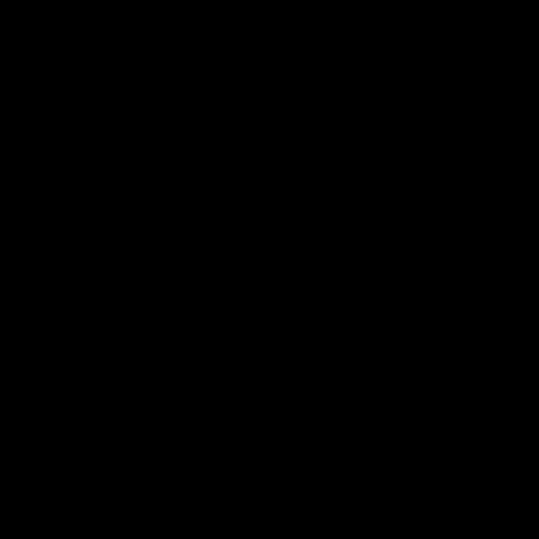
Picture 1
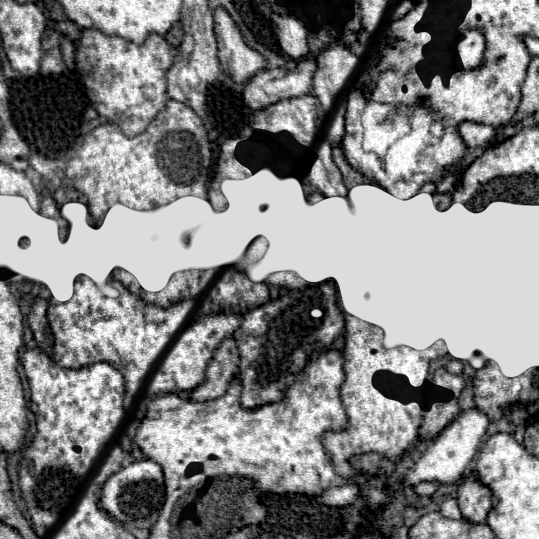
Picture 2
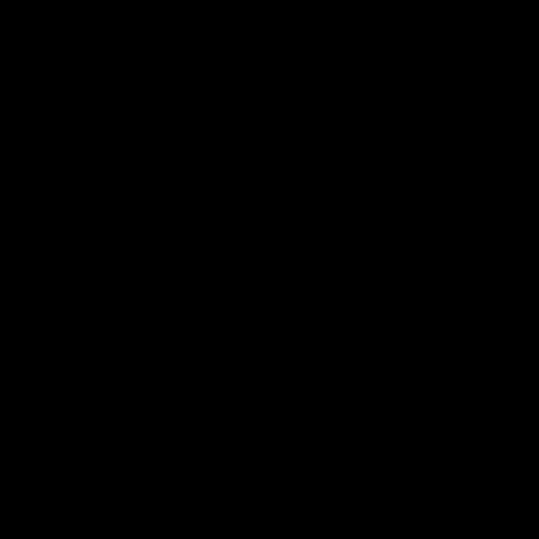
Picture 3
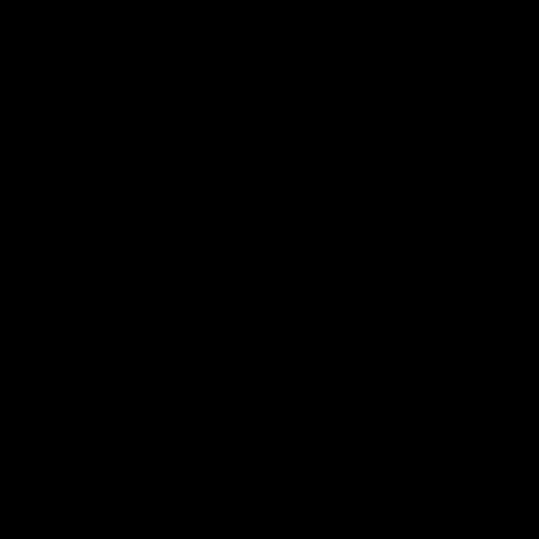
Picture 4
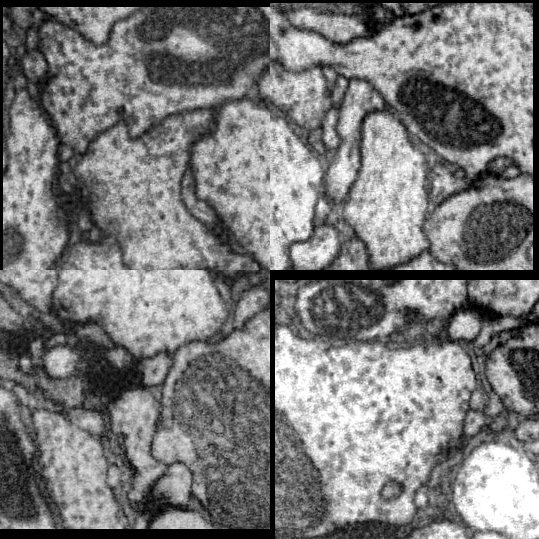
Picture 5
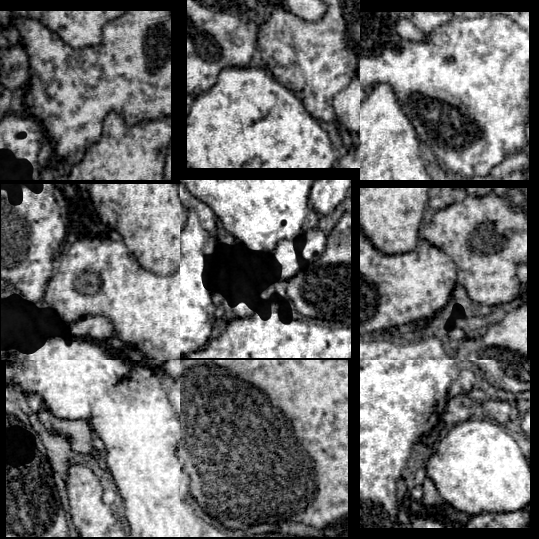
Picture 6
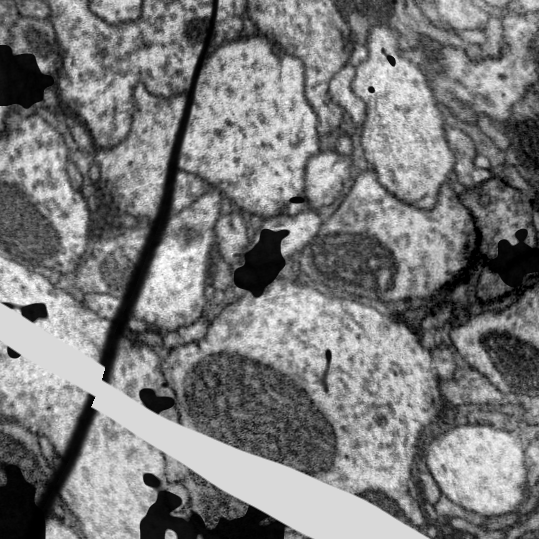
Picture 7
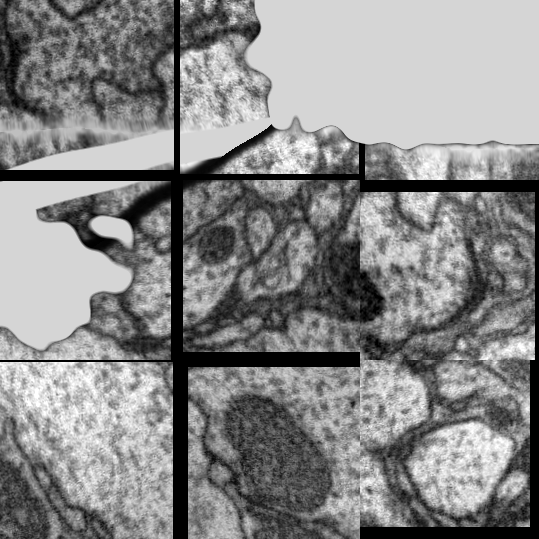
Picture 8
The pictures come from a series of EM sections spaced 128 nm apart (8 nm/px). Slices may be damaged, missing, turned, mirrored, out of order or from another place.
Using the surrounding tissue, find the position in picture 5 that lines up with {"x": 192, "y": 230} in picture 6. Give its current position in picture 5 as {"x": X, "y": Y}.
{"x": 203, "y": 238}

